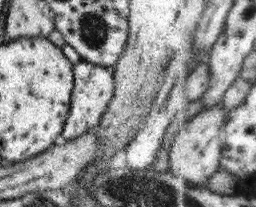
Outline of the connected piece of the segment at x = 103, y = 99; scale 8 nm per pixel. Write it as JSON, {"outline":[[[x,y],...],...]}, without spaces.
{"outline":[[[80,60],[73,65],[72,72],[73,87],[70,93],[70,106],[68,106],[64,128],[60,131],[62,138],[59,136],[59,140],[72,140],[98,124],[113,95],[113,68],[111,66],[98,66]]]}

